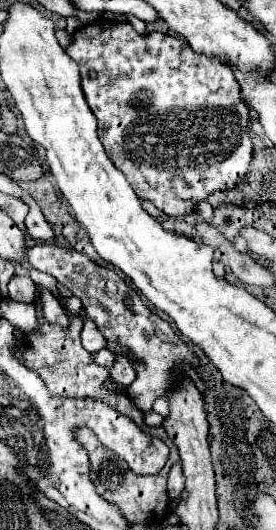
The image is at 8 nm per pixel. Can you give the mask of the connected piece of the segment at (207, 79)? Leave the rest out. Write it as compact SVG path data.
M122 21L84 25L82 29L78 29L74 33L74 39L72 39L70 47L66 49L66 53L80 67L80 73L82 73L82 91L86 95L86 101L88 101L92 113L98 119L100 141L104 145L108 157L112 159L112 163L124 173L124 177L128 179L130 187L134 189L134 193L138 197L150 199L168 217L184 217L186 213L192 211L192 201L206 199L214 191L232 189L232 187L236 187L246 177L250 161L252 161L252 141L248 137L248 125L246 125L248 119L250 119L250 113L248 113L248 107L240 99L240 85L234 79L234 73L226 65L222 65L218 59L206 57L202 53L192 51L190 45L186 45L186 41L182 41L178 37L172 37L172 35L164 35L164 33L154 31L148 37L142 37L142 35L138 35L134 31L134 27L130 23L122 23Z

